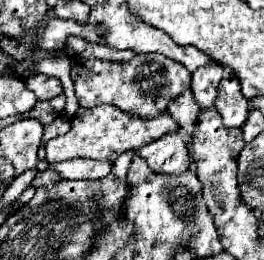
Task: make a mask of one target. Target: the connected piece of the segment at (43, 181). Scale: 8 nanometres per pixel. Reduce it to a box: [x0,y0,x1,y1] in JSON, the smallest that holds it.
[32,168,62,188]

